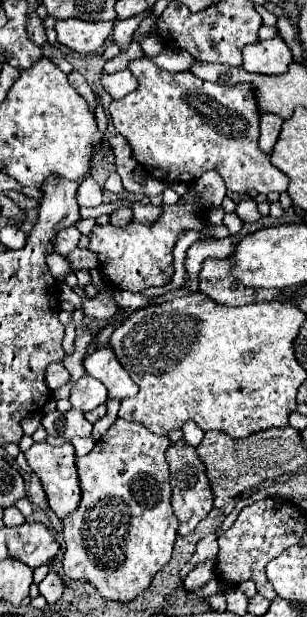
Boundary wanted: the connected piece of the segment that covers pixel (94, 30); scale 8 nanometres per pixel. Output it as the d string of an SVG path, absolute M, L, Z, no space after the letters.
M64 19L56 21L54 29L58 33L58 41L68 49L78 53L92 53L100 49L112 33L112 21L88 23L82 19Z

